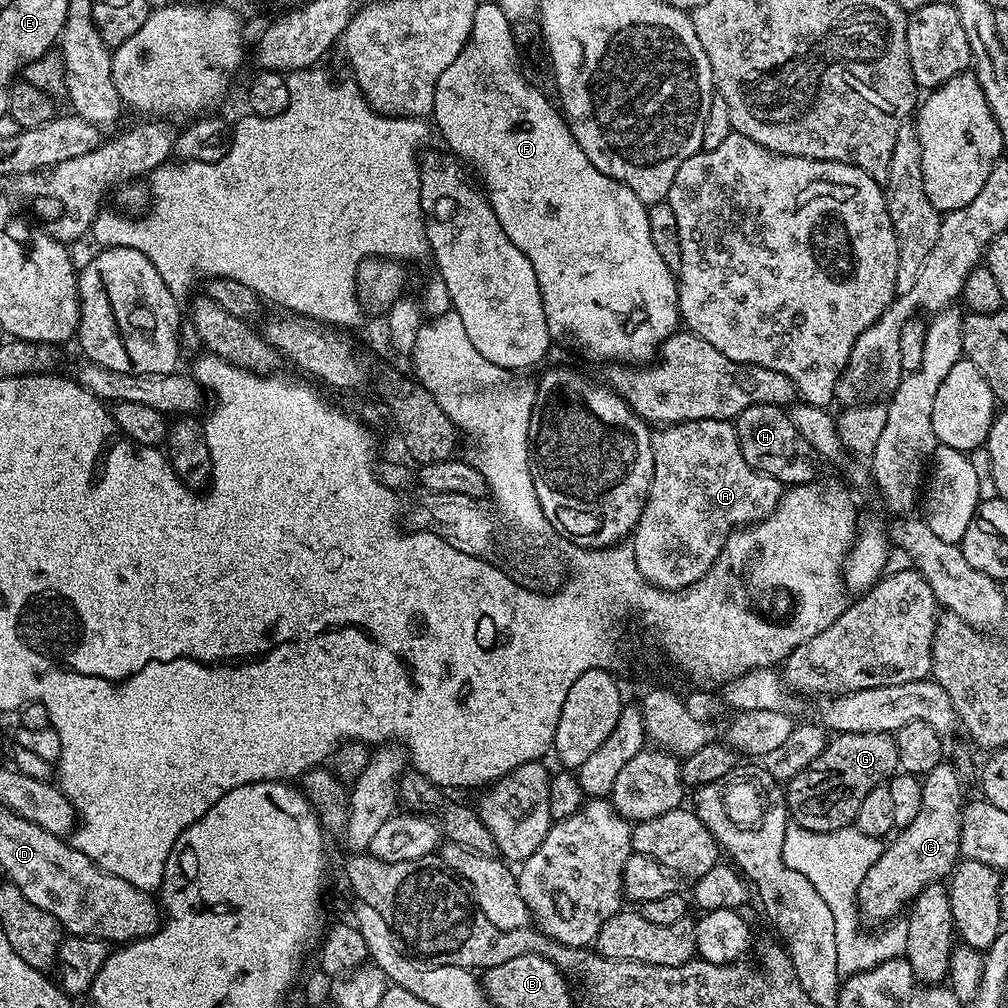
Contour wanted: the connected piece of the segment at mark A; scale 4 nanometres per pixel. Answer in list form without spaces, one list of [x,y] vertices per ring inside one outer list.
[[[691,420],[661,427],[652,437],[652,453],[654,474],[630,543],[641,576],[658,589],[679,593],[680,588],[688,590],[703,581],[734,530],[759,524],[776,510],[782,486],[774,478],[755,472],[746,458],[740,456],[740,447],[734,443],[733,425],[723,420]]]

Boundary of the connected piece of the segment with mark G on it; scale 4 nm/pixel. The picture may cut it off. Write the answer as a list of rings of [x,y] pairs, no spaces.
[[[842,732],[827,741],[825,749],[804,770],[794,774],[784,788],[791,823],[811,832],[847,828],[858,814],[858,805],[874,786],[897,771],[896,737],[890,732]]]

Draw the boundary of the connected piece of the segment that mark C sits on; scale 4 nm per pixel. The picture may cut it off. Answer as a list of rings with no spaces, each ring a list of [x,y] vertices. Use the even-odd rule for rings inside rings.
[[[942,762],[926,773],[922,783],[922,806],[914,822],[887,841],[878,862],[862,878],[856,902],[865,921],[888,920],[895,912],[903,913],[922,889],[943,881],[961,859],[960,814],[966,803],[965,781],[951,763]]]

